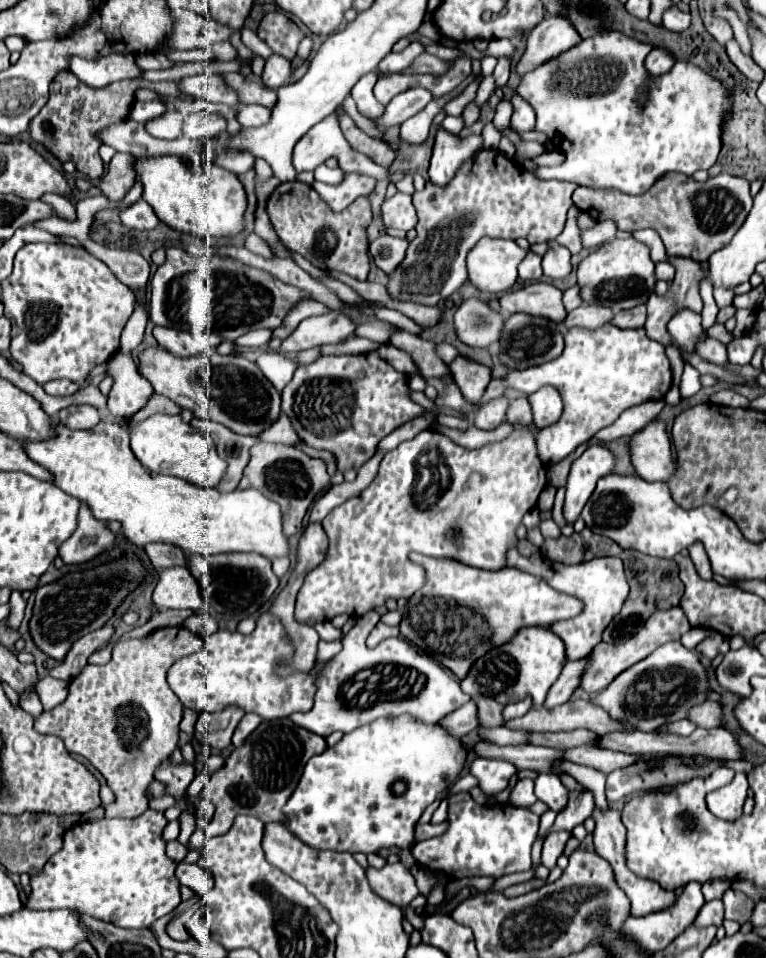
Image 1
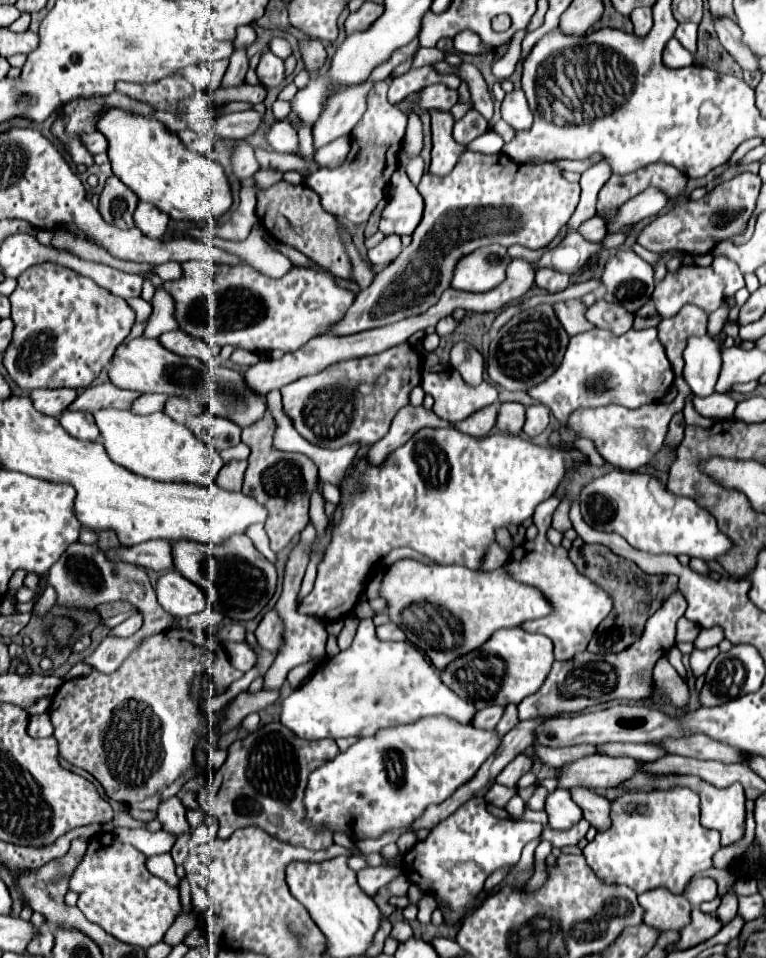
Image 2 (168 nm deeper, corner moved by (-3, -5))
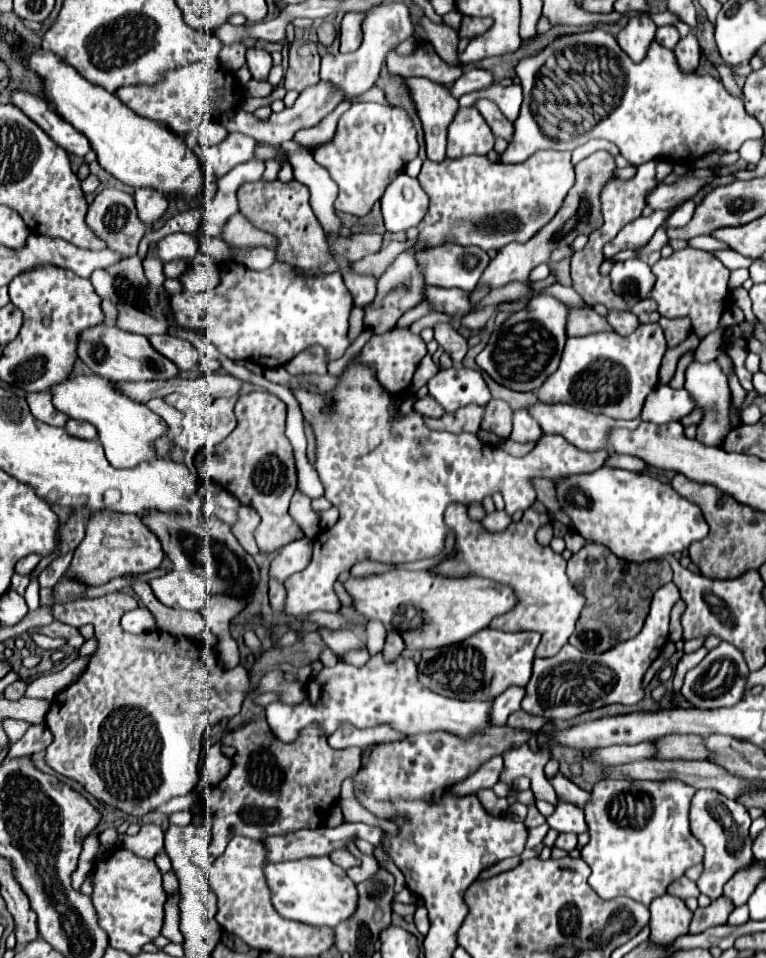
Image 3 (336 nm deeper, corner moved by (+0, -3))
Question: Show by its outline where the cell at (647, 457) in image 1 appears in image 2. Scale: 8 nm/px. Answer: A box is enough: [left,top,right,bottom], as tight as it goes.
[567,379,691,471]

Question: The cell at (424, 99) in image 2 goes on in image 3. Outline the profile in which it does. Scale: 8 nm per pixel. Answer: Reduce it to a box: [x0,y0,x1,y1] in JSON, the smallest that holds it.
[450,69,492,99]

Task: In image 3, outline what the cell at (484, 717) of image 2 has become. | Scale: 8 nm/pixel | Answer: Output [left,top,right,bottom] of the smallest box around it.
[490,687,524,725]

